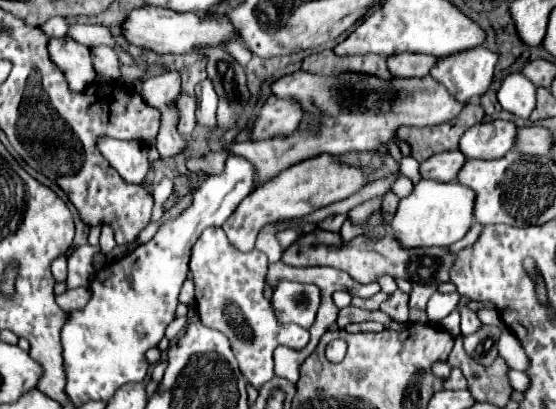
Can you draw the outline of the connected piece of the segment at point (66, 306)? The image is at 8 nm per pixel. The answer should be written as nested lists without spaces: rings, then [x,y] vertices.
[[[76,288],[76,290],[66,290],[64,294],[60,294],[56,298],[56,304],[64,312],[72,312],[72,310],[82,310],[88,304],[88,298],[90,298],[88,288]]]

